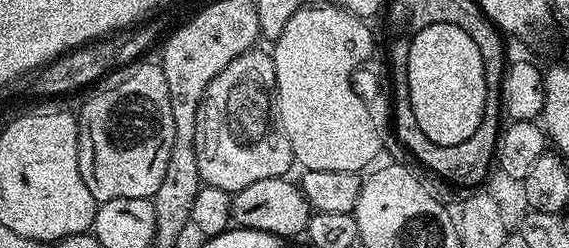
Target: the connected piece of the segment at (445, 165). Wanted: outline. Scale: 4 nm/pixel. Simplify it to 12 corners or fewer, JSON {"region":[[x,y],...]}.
{"region":[[390,89],[390,129],[409,158],[456,187],[480,187],[494,165],[502,132],[482,115],[465,146],[430,143],[408,95]]}

